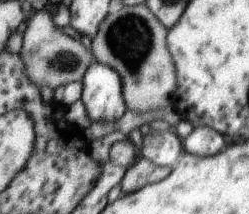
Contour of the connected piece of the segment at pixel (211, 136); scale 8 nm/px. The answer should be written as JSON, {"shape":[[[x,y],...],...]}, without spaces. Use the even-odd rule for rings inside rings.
{"shape":[[[193,127],[191,132],[180,141],[183,151],[196,157],[214,155],[223,150],[228,142],[223,135],[209,127]]]}

